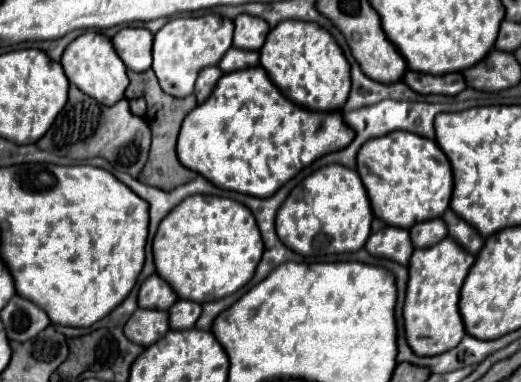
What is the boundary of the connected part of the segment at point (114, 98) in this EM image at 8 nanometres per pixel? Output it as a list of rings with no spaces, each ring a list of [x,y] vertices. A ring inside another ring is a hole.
[[[85,32],[79,38],[75,38],[63,52],[61,64],[63,64],[65,74],[71,84],[75,84],[81,92],[93,96],[95,100],[99,100],[105,106],[113,106],[115,102],[119,102],[129,84],[125,64],[117,56],[111,40],[99,32]]]

